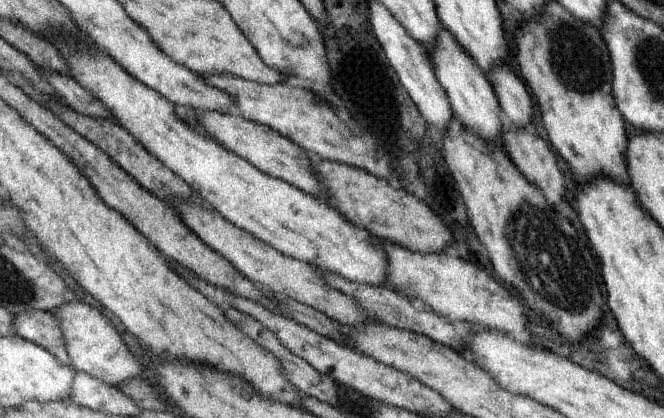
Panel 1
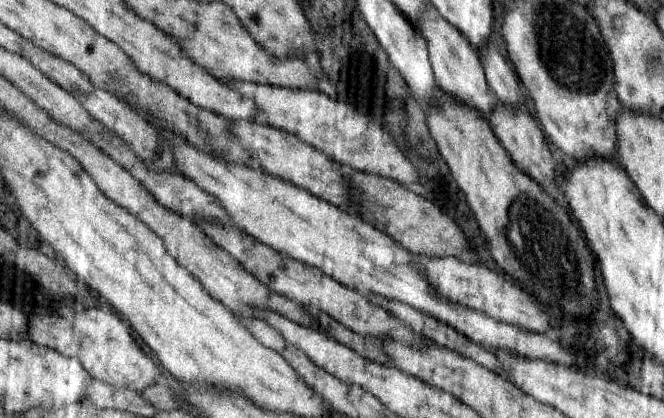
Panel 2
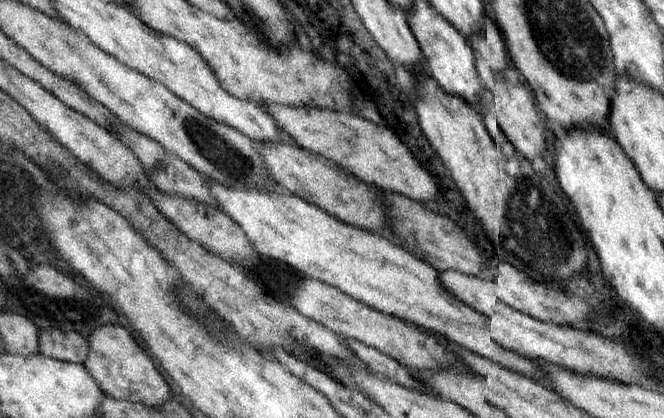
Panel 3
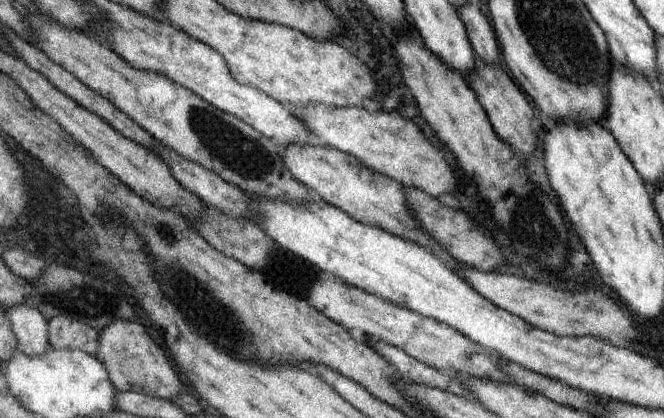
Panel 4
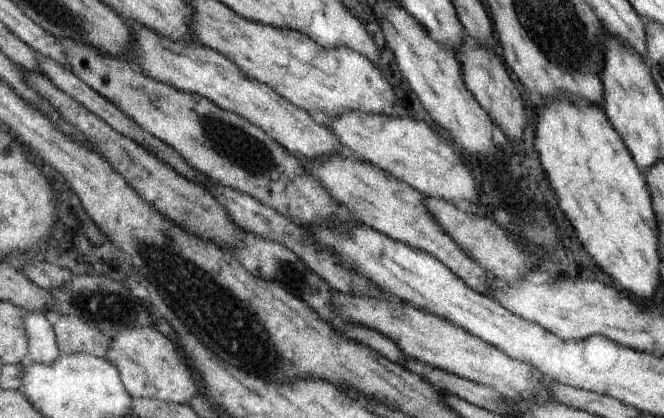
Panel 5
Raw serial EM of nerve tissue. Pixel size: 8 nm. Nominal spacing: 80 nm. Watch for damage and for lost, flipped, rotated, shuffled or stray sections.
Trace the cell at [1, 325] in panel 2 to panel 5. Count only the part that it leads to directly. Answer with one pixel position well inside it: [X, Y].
[44, 348]

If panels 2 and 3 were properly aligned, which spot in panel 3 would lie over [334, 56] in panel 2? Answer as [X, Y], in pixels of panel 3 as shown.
[334, 67]

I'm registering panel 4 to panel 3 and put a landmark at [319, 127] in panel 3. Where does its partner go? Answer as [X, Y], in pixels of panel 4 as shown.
[319, 116]

